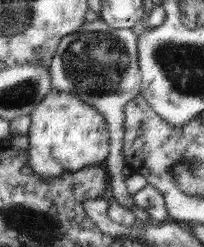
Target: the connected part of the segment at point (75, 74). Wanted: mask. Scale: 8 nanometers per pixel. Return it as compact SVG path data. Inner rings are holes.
M101 17L85 22L77 31L61 39L49 67L49 75L55 88L95 106L105 116L107 130L109 130L110 150L104 168L110 178L109 186L113 187L110 195L117 202L127 204L128 191L124 184L126 176L122 173L126 165L121 149L124 143L123 123L125 123L126 105L141 91L137 36L131 28L111 27Z

